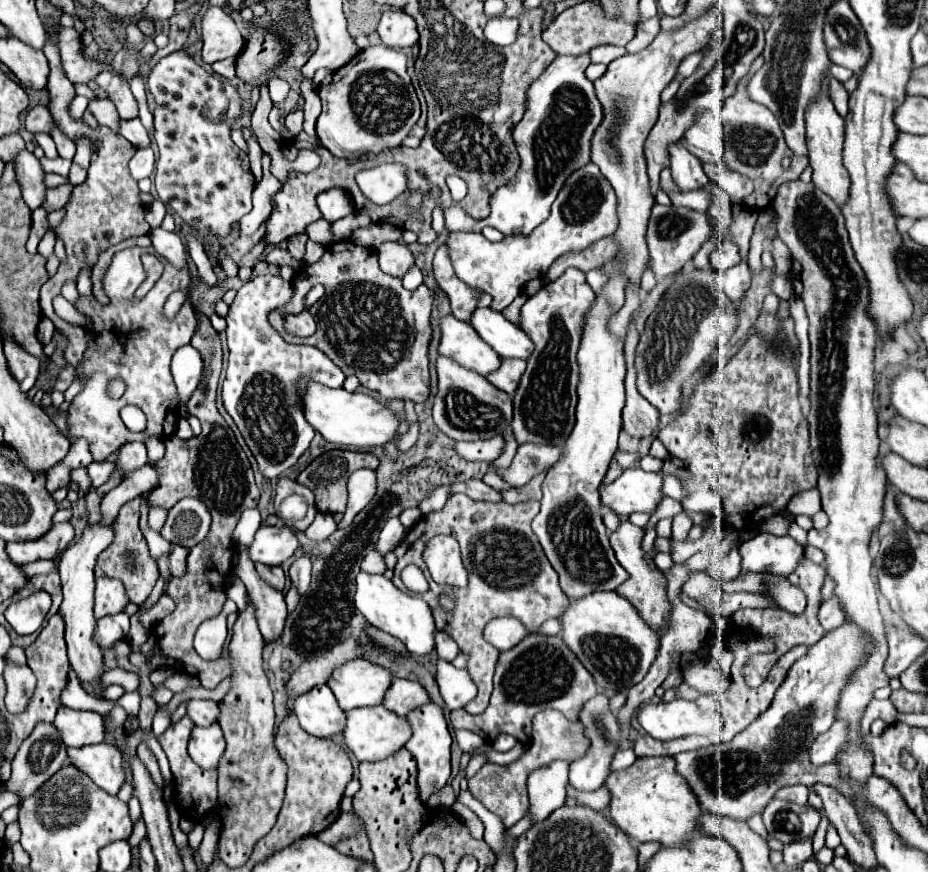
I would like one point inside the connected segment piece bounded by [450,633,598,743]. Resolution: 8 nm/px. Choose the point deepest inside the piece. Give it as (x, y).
(539, 673)

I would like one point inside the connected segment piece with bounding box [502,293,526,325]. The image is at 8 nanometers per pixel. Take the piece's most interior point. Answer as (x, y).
(512, 312)

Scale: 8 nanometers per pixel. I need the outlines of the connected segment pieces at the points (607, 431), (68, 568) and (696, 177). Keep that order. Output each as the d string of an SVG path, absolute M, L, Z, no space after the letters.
M604 267L600 269L592 269L586 273L586 281L588 285L594 289L596 297L594 303L590 305L590 311L586 313L586 321L584 321L584 331L582 331L582 341L580 341L580 349L578 349L578 373L580 373L580 383L578 383L578 405L576 405L576 425L570 433L570 437L566 439L566 447L564 447L564 457L546 473L544 485L542 485L542 493L544 497L540 499L540 513L534 517L532 521L532 529L550 561L550 565L556 569L556 573L560 575L560 587L562 591L572 597L572 599L580 599L584 595L590 595L594 591L612 591L618 589L626 579L626 571L620 567L618 559L614 557L614 551L610 547L608 541L608 531L602 523L602 515L600 515L600 483L606 475L606 469L618 449L618 433L622 427L622 409L624 409L624 377L626 377L626 363L624 363L624 343L622 339L618 339L614 333L610 333L608 323L610 319L616 315L616 311L612 311L608 299L604 297L602 289L608 281Z
M90 523L84 527L82 537L68 547L60 555L60 577L62 577L62 589L64 589L64 601L60 607L60 613L66 623L66 645L68 645L68 659L70 665L78 677L80 683L90 683L96 693L92 697L104 699L104 687L100 685L102 673L104 673L104 661L102 661L102 651L98 645L92 641L92 633L96 627L94 619L94 565L96 557L114 541L114 529L112 525L98 525Z
M676 141L670 145L670 171L676 185L684 191L700 189L708 183L700 159L684 147L684 141Z

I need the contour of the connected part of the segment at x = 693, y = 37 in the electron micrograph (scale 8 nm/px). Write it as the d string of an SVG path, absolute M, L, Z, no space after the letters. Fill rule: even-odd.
M712 7L709 9L709 27L708 25L702 25L700 21L702 21L702 17L698 17L698 19L694 19L694 21L688 21L688 23L684 23L682 27L678 27L678 29L672 29L672 31L660 31L658 35L656 35L656 39L644 49L644 51L640 51L640 53L636 53L636 55L624 55L624 57L618 57L618 59L614 59L610 65L608 65L608 69L606 69L606 73L600 77L600 79L596 79L594 81L594 87L596 87L596 93L598 93L598 99L602 101L602 105L604 105L604 113L606 113L606 117L604 117L604 123L598 127L598 131L596 131L596 135L594 135L594 139L592 139L592 163L596 163L598 167L600 167L600 171L602 171L602 175L610 181L610 185L614 187L614 191L616 191L616 197L618 197L618 219L620 219L620 223L618 223L618 229L616 229L616 233L614 233L614 237L620 241L620 251L624 251L626 253L626 261L624 261L624 265L622 265L622 269L624 269L624 273L626 273L626 277L628 277L628 281L632 281L632 283L640 283L640 275L642 275L642 271L644 271L644 265L646 265L646 261L648 261L648 249L646 249L646 241L644 241L644 235L646 235L646 223L648 223L648 217L650 217L650 209L652 209L652 205L654 205L654 199L652 199L652 195L650 195L650 187L648 187L648 175L646 175L646 161L644 161L644 141L646 141L646 135L650 133L650 127L654 127L654 123L656 123L656 119L658 119L658 107L660 107L660 93L664 91L664 87L676 77L676 67L680 65L680 61L686 57L686 55L690 55L690 53L700 53L700 51L704 51L704 56L706 54L706 49L708 49L708 45L710 45L710 39L712 39L712 33L716 31L716 29L722 29L722 41L723 41L723 14L720 8Z

